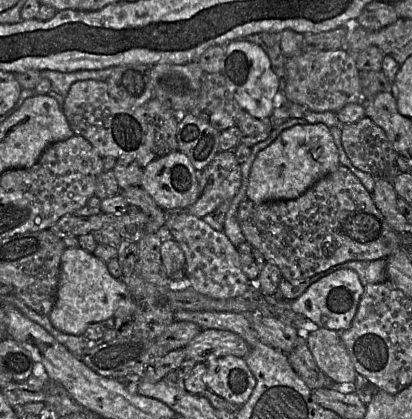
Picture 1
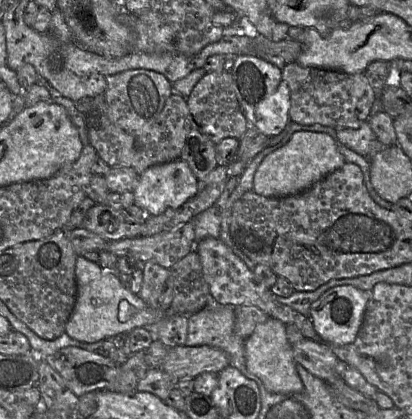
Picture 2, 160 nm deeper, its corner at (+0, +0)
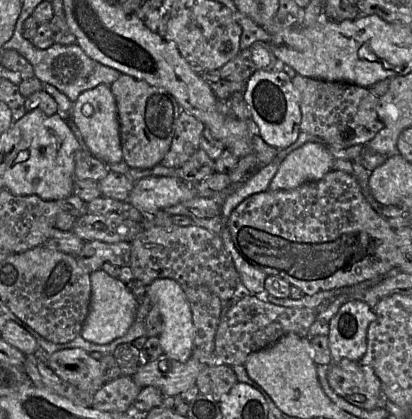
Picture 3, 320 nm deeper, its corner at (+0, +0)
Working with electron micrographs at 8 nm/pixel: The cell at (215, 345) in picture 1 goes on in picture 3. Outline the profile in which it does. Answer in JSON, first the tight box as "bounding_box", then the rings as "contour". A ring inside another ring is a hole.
{"bounding_box":[131,354,204,397],"contour":[[[163,354],[154,361],[140,364],[131,377],[141,389],[153,386],[165,397],[179,396],[196,383],[203,368],[204,365],[193,356],[186,362],[179,362]]]}

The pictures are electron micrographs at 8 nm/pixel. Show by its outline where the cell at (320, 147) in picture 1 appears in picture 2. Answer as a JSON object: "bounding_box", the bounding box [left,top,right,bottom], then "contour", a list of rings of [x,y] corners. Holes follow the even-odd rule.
{"bounding_box":[252,131,345,197],"contour":[[[298,131],[292,135],[286,144],[277,148],[262,160],[254,175],[252,191],[265,197],[295,195],[310,189],[322,178],[339,169],[345,163],[343,155],[339,152],[338,142],[329,134],[325,132]]]}

